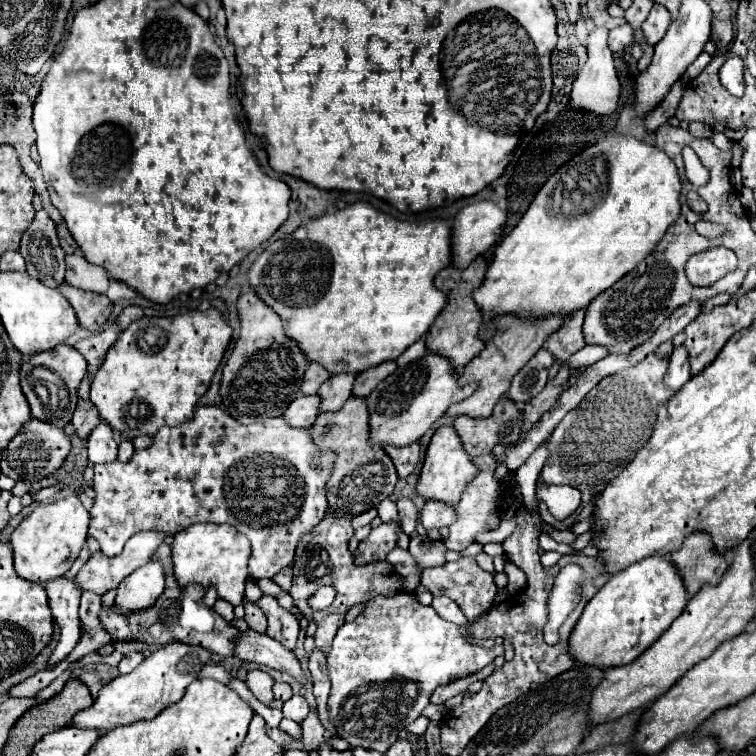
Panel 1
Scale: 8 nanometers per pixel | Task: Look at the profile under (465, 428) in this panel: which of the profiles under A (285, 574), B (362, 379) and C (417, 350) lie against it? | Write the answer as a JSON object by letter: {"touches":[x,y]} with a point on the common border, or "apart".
{"A":"apart","B":"apart","C":"apart"}

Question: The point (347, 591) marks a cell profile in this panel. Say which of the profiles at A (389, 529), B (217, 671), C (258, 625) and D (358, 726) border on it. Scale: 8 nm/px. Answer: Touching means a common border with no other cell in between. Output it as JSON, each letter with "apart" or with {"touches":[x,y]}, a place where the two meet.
{"A":{"touches":[366,563]},"B":"apart","C":"apart","D":{"touches":[383,595]}}

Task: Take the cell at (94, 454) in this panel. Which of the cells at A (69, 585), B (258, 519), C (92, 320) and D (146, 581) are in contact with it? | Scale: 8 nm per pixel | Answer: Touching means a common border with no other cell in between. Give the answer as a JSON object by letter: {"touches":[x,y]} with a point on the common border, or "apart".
{"A":"apart","B":{"touches":[105,462]},"C":"apart","D":"apart"}

